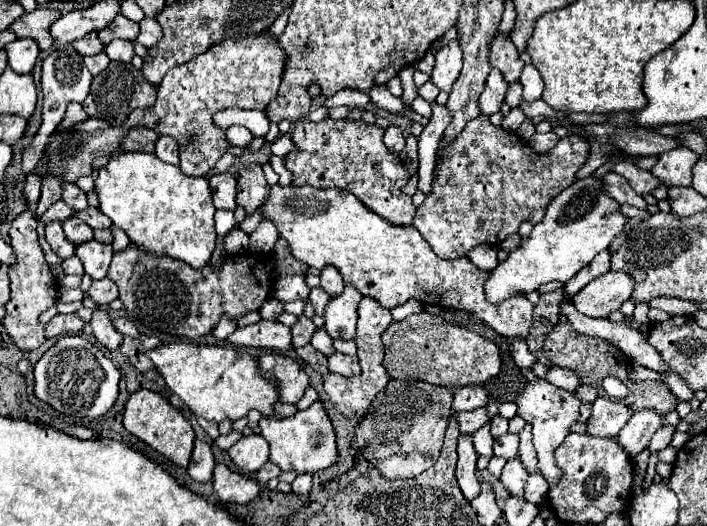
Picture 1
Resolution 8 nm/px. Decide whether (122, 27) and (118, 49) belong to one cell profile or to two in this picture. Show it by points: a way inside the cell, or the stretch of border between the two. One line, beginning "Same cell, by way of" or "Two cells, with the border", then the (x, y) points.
Two cells, with the border (104, 45), (110, 44), (111, 42), (113, 42), (113, 40), (118, 39), (125, 39), (134, 42)

